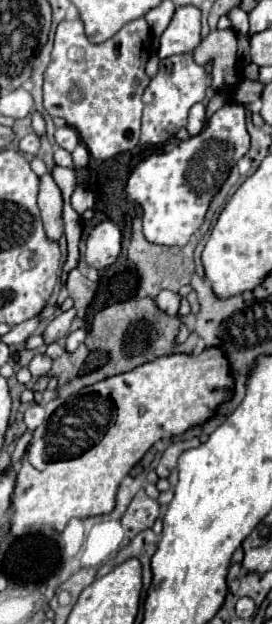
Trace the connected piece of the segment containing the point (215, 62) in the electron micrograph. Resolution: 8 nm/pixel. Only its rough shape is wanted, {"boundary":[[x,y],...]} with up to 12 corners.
{"boundary":[[234,29],[210,31],[194,51],[212,61],[212,89],[236,93],[244,73]]}

